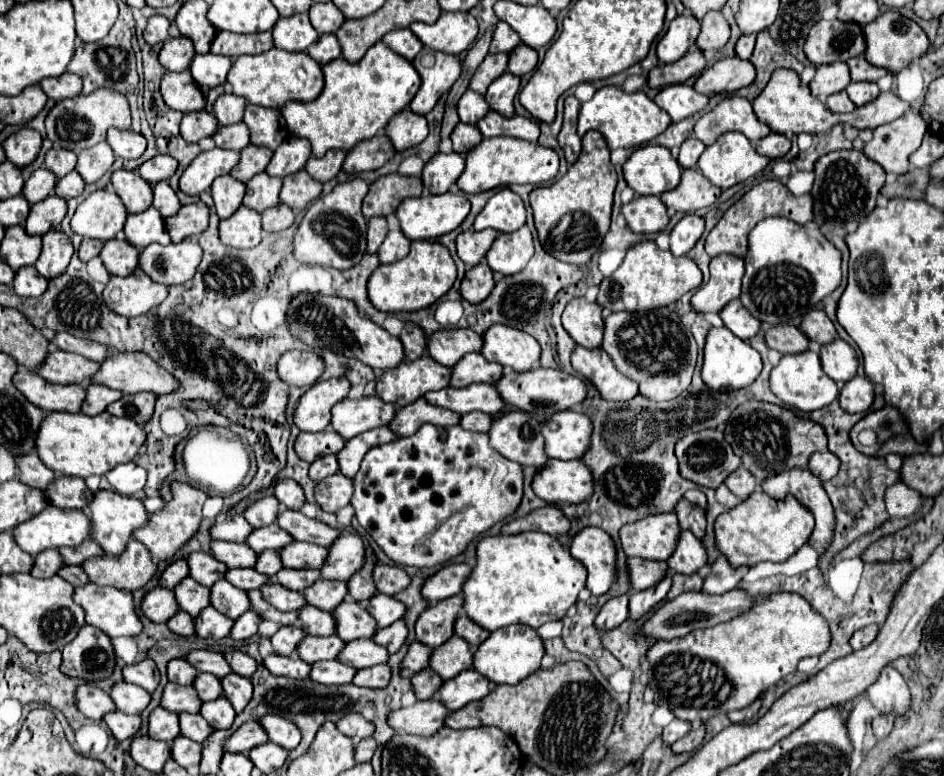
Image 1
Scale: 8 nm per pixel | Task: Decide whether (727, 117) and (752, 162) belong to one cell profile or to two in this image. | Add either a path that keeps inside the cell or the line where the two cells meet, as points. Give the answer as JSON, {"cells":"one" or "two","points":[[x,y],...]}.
{"cells":"two","points":[[706,147],[714,144],[719,139],[719,136],[732,131],[742,132],[751,141],[751,144],[754,145]]}

